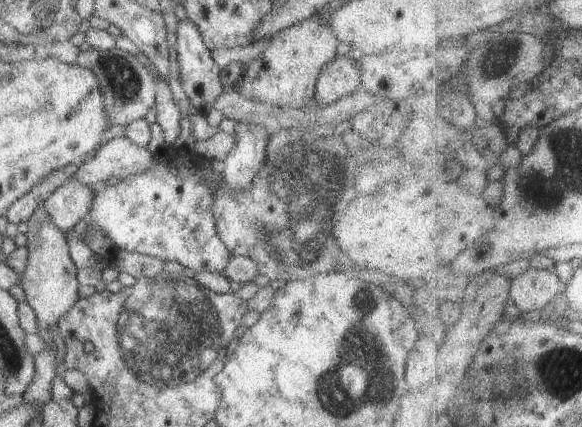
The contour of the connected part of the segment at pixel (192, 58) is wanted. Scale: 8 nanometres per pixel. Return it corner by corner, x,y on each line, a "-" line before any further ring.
188,19
179,21
176,27
176,55
179,63
179,80
182,84
182,91
186,93
188,101
201,110
203,113
214,109
214,104
220,99
222,92
226,89
220,81
219,67
214,63
211,51
204,45
200,32

